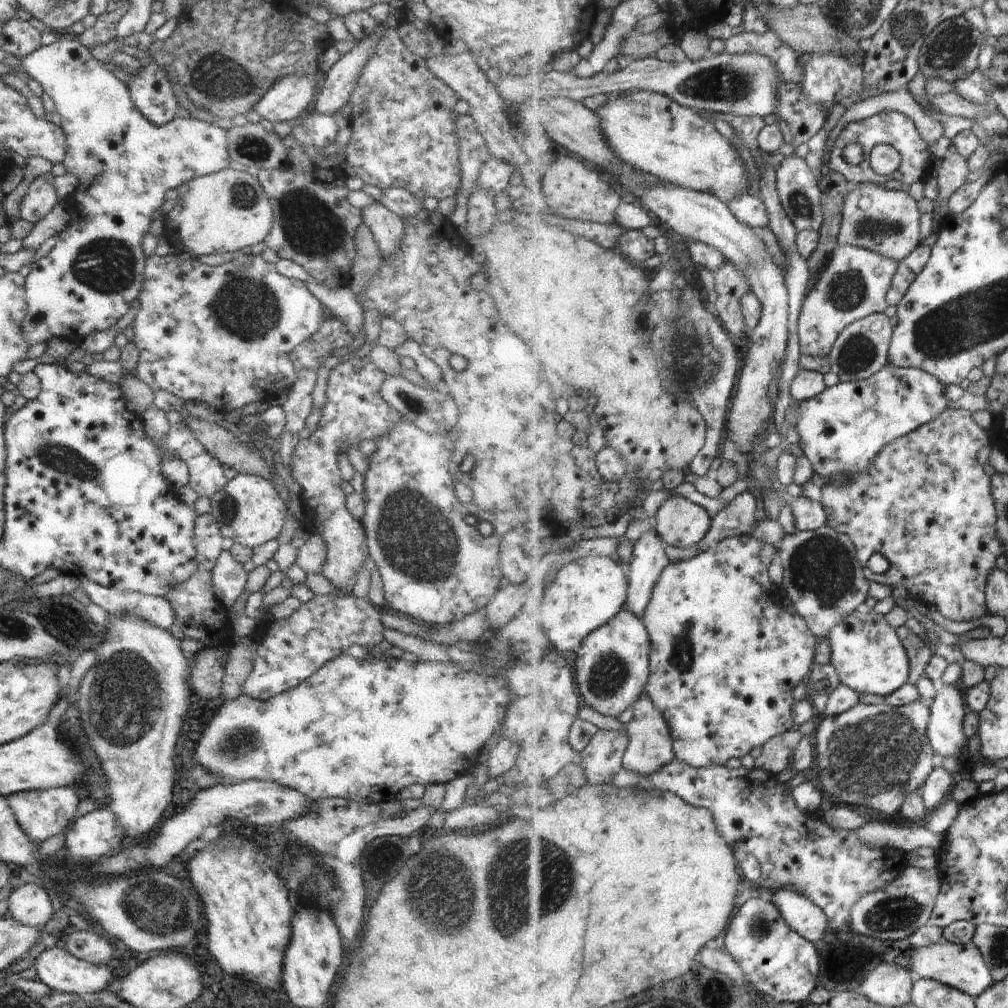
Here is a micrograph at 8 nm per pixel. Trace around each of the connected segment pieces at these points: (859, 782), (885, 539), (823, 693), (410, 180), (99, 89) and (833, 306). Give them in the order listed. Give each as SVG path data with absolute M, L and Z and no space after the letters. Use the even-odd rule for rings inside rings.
M918 701L901 708L895 708L888 703L858 703L844 714L827 716L817 728L815 741L819 778L826 797L841 806L866 806L887 819L902 818L901 811L906 798L918 788L923 788L938 765L938 754L928 736L931 714L929 703Z
M948 408L942 416L936 420L920 426L918 430L912 431L905 437L898 438L896 442L888 444L878 460L870 466L870 470L864 470L858 476L838 478L832 480L832 484L825 482L823 486L823 505L828 511L828 525L836 528L842 534L848 534L852 542L858 548L858 554L864 565L864 574L871 582L879 582L888 586L903 584L909 591L910 596L919 601L926 602L926 605L934 606L944 617L949 620L967 621L978 620L988 616L987 588L992 571L1002 565L1006 555L1006 542L999 534L999 508L993 494L992 477L986 474L984 466L980 464L980 452L982 448L991 445L991 436L988 430L984 430L976 420L972 411L960 408Z
M815 663L809 680L808 698L813 701L818 712L826 712L830 696L840 688L841 680L838 670L834 668L834 664L827 665Z
M385 28L376 52L362 68L349 100L352 111L348 126L352 128L352 137L345 153L345 163L356 172L356 177L365 186L371 184L382 190L398 186L421 200L429 196L437 200L455 197L461 180L460 150L456 138L458 112L455 105L458 100L454 90L432 74L426 61L406 47L396 29ZM400 94L412 94L412 100L400 100Z
M60 36L56 42L41 45L21 60L24 70L40 82L43 92L52 98L55 111L60 114L59 127L64 131L67 147L63 165L78 178L78 185L64 203L70 216L68 226L58 233L58 241L46 257L37 259L25 277L28 310L20 332L30 346L47 344L53 336L76 342L92 332L110 330L128 313L143 284L146 256L142 240L154 212L159 211L164 202L164 194L189 180L229 168L232 160L228 154L228 139L223 128L192 116L173 118L164 126L148 122L134 108L126 83L106 70L103 62L72 38Z
M838 244L830 256L826 268L817 276L819 282L816 282L816 286L811 288L801 312L799 335L803 354L816 356L816 358L828 358L838 342L840 334L853 322L886 312L889 307L886 297L892 288L899 268L899 262L896 262L894 258L884 256L884 254L878 254L878 252L872 252L872 250L866 250L859 246Z

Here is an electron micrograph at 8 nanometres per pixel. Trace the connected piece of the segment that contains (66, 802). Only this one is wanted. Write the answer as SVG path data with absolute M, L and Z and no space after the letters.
M70 787L18 792L18 794L8 795L6 800L22 830L39 844L61 832L64 833L65 828L70 830L80 803L76 791Z

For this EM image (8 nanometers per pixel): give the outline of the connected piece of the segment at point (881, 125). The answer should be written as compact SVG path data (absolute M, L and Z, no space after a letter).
M884 110L880 114L868 119L851 122L844 128L838 138L836 138L833 151L831 152L831 166L827 166L827 168L840 172L840 174L843 174L848 180L856 180L856 176L854 176L854 166L848 164L846 158L844 158L844 150L846 150L848 144L854 144L854 141L860 142L860 144L866 148L864 162L860 164L860 170L862 170L862 166L868 166L866 170L870 170L873 149L882 144L892 144L892 146L896 146L903 156L902 166L900 166L900 170L892 176L892 180L900 180L902 183L912 186L912 184L916 184L916 182L925 183L932 174L934 174L934 170L936 170L936 158L934 158L934 154L932 150L930 150L930 144L922 138L922 134L920 134L916 122L902 112Z

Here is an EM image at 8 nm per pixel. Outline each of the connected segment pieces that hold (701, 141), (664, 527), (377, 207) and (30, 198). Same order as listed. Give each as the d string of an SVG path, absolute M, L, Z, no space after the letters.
M649 90L614 94L606 106L596 111L602 118L608 146L632 167L680 187L713 194L724 204L748 194L748 166L702 112Z
M670 496L660 508L654 524L667 545L694 547L711 532L713 516L684 496Z
M374 200L372 206L361 208L363 222L370 228L376 240L376 246L383 258L392 258L400 246L404 236L404 224L392 210L388 210L379 200Z
M46 173L30 182L28 191L19 204L20 215L17 220L35 224L60 204L53 178L51 173Z

